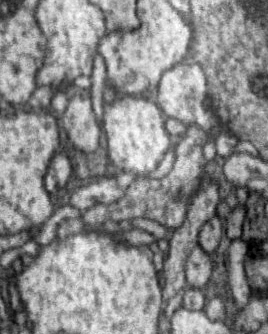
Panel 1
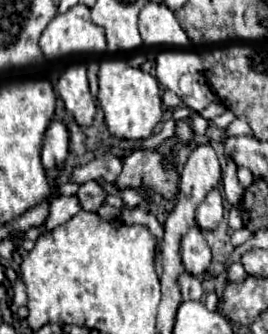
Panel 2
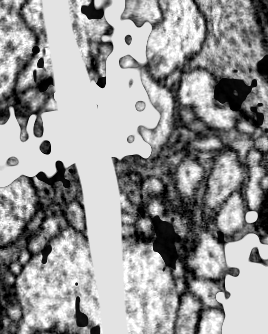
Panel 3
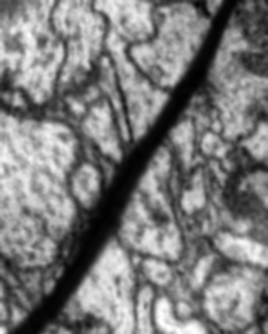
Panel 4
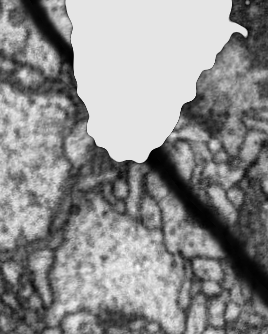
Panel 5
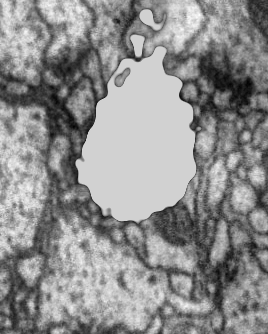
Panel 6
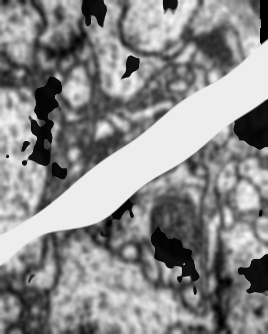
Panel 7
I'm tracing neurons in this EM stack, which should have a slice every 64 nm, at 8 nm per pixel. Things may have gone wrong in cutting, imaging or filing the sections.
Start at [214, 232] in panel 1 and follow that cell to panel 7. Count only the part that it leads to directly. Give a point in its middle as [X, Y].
[226, 179]

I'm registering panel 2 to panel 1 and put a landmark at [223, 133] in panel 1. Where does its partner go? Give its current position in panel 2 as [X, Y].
[220, 111]

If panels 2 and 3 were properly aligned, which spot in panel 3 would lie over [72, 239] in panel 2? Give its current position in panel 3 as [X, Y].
[63, 256]

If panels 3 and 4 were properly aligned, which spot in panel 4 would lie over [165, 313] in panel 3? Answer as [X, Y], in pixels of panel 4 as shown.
[125, 297]

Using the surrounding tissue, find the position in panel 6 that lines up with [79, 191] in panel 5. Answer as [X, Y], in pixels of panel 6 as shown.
[58, 207]

